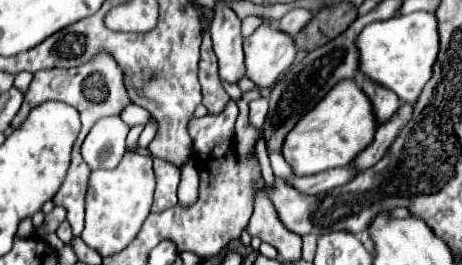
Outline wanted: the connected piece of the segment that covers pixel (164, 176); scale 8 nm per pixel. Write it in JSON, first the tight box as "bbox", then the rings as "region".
{"bbox":[152,160,180,210],"region":[[[154,160],[154,174],[156,174],[156,192],[152,210],[166,210],[176,206],[176,188],[180,182],[180,170],[166,160]]]}

